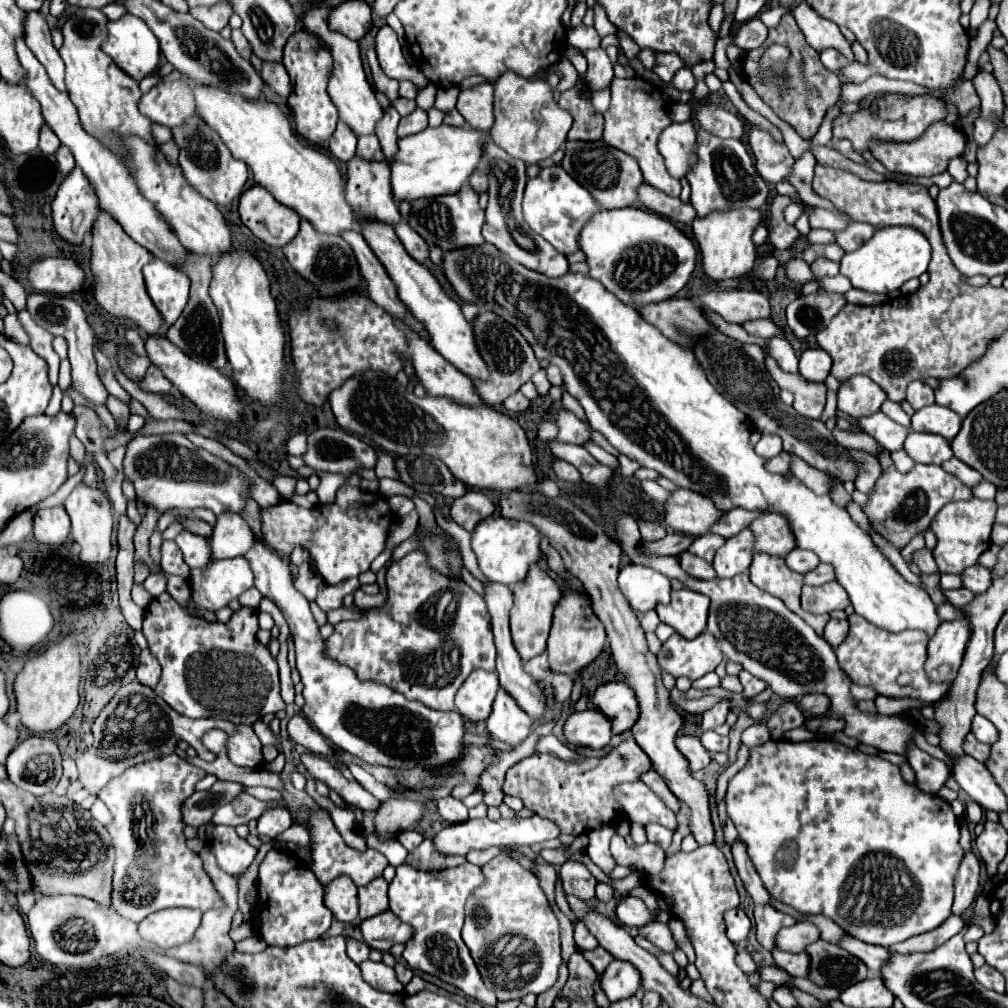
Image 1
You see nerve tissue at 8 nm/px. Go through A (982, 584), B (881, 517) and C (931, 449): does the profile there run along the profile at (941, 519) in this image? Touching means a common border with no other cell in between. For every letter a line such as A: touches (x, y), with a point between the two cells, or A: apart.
A: touches (968, 566)
B: touches (946, 505)
C: apart

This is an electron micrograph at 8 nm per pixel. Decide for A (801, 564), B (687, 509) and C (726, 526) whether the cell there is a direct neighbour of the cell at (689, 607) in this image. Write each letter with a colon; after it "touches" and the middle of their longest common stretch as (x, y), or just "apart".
A: apart
B: apart
C: apart

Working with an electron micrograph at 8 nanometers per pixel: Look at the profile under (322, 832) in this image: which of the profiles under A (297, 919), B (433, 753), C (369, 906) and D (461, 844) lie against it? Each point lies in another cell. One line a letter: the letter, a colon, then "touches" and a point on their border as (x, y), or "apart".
A: touches (316, 877)
B: apart
C: touches (369, 882)
D: apart

